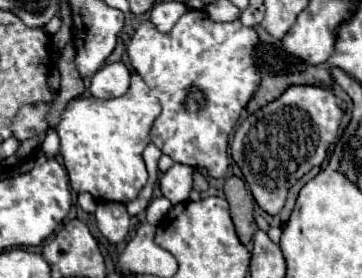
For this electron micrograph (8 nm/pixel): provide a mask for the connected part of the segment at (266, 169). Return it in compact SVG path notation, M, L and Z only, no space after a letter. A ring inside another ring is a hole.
M292 85L286 93L282 93L282 97L248 115L238 125L230 153L242 169L242 175L260 209L270 215L280 213L290 187L326 159L328 147L338 137L340 121L342 111L330 89Z

